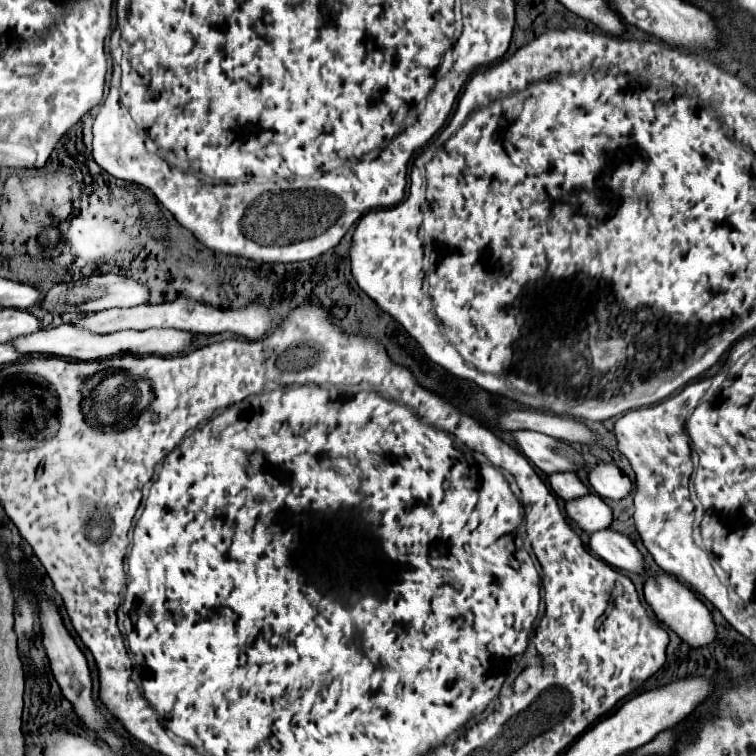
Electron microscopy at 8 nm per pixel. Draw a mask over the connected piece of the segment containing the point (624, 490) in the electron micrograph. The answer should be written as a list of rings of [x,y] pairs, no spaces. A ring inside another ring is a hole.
[[[597,461],[589,465],[587,479],[593,491],[603,499],[623,499],[631,493],[629,477],[613,463]]]

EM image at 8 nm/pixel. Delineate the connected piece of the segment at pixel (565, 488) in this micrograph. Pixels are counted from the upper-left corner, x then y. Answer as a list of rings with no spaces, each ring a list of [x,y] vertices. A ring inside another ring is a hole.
[[[549,473],[547,481],[555,495],[559,495],[563,501],[567,499],[577,499],[581,495],[587,495],[589,489],[577,479],[575,473]]]

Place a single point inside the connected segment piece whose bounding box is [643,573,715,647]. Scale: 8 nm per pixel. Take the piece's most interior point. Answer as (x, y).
(675, 604)

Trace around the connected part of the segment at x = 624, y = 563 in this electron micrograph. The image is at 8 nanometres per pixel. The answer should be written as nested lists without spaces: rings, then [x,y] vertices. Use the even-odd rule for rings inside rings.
[[[603,529],[595,531],[589,535],[587,543],[589,551],[603,559],[605,563],[623,569],[623,571],[633,571],[633,573],[643,573],[643,555],[637,551],[637,547],[631,543],[629,537],[613,531],[613,529]]]

